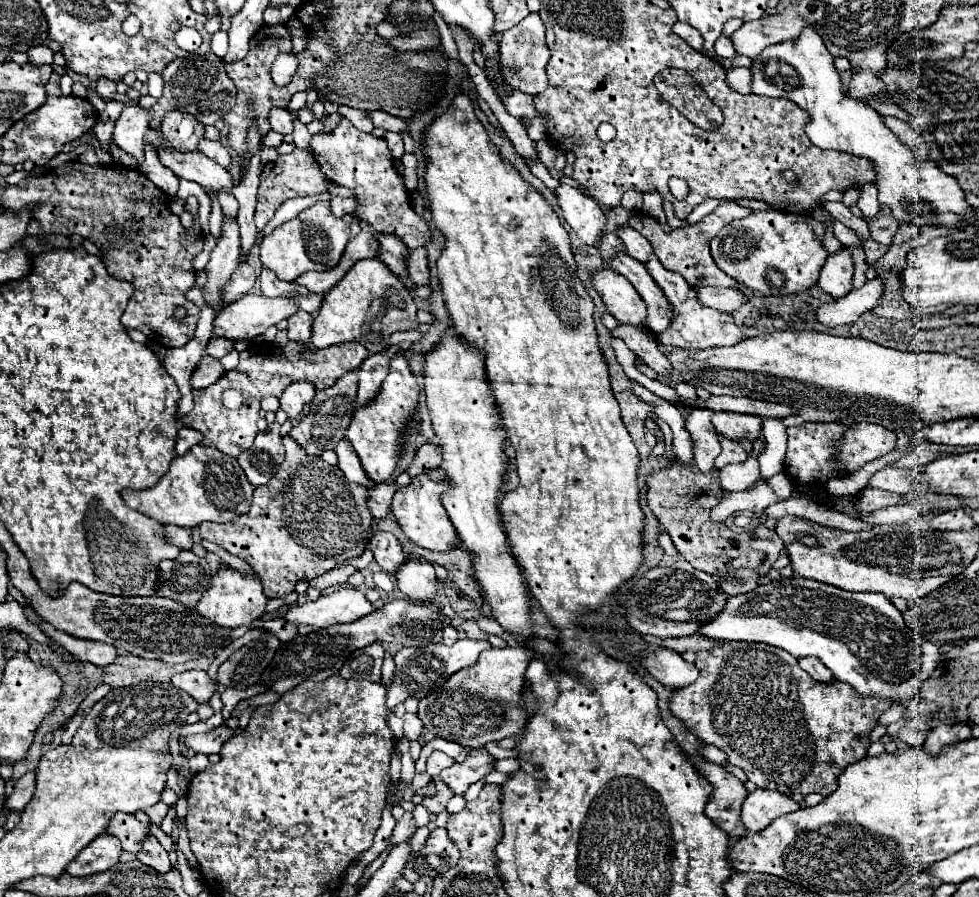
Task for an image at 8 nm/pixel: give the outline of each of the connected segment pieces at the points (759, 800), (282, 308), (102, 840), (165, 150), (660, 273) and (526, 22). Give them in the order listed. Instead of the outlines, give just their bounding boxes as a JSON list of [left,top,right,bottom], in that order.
[[742,788,800,834],[214,294,298,340],[68,834,122,876],[146,130,234,194],[646,256,744,348],[500,14,550,94]]

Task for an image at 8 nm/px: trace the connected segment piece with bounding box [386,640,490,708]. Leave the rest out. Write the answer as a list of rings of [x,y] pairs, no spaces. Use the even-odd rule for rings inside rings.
[[[456,640],[452,646],[446,644],[428,644],[428,646],[408,646],[402,648],[396,656],[394,656],[394,678],[390,684],[386,684],[386,692],[388,692],[388,708],[394,708],[402,702],[406,702],[406,698],[416,698],[422,700],[428,692],[436,690],[438,686],[442,686],[448,676],[452,676],[456,670],[464,668],[464,666],[472,666],[478,660],[478,654],[482,650],[490,648],[490,644],[486,640]]]

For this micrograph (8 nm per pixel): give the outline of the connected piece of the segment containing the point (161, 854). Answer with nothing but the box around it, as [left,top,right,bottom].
[136,834,172,872]

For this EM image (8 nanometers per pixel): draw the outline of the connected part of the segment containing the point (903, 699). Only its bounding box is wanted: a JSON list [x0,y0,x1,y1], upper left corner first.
[700,576,940,704]

